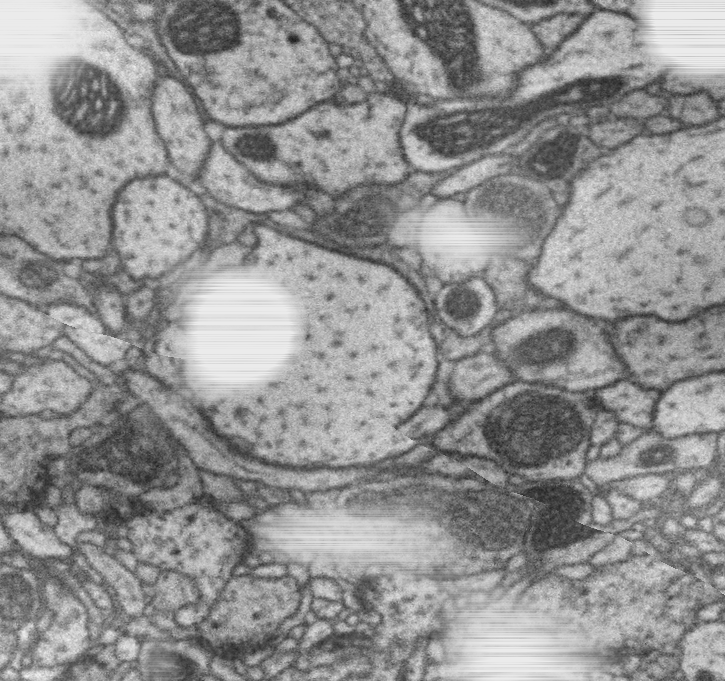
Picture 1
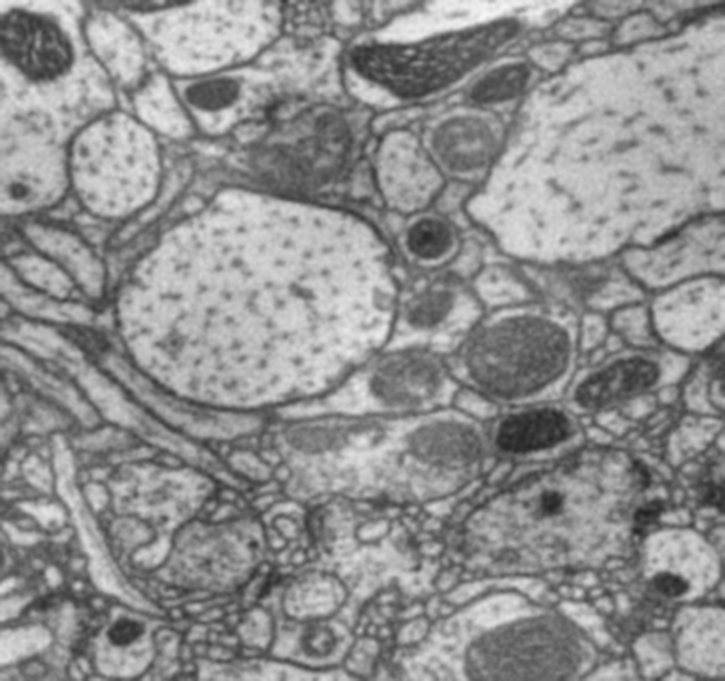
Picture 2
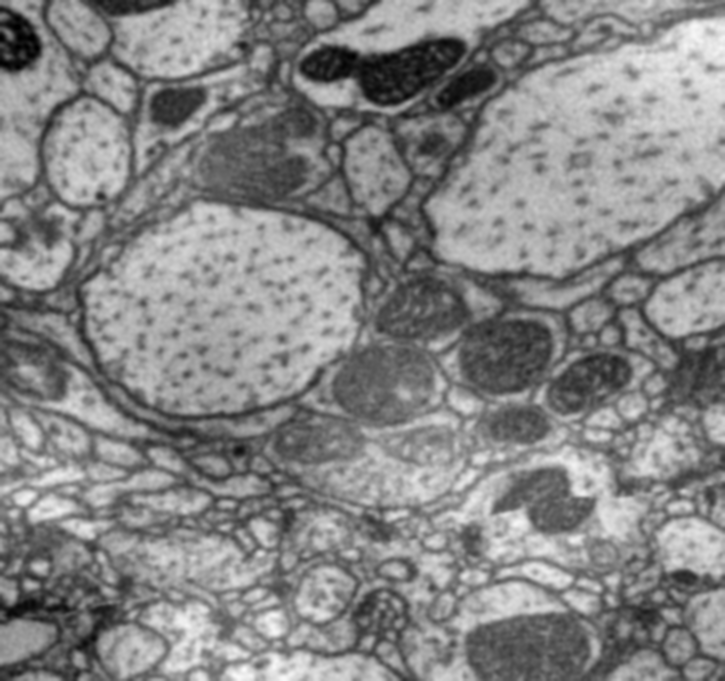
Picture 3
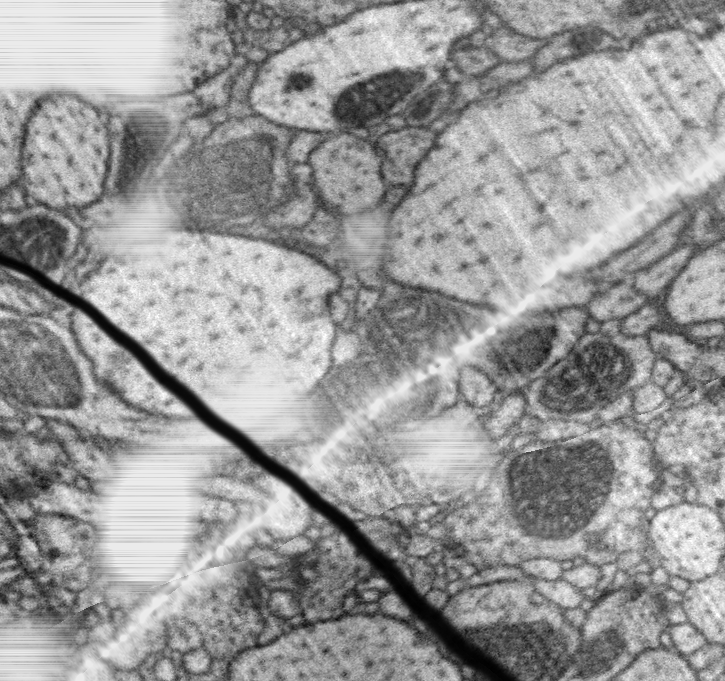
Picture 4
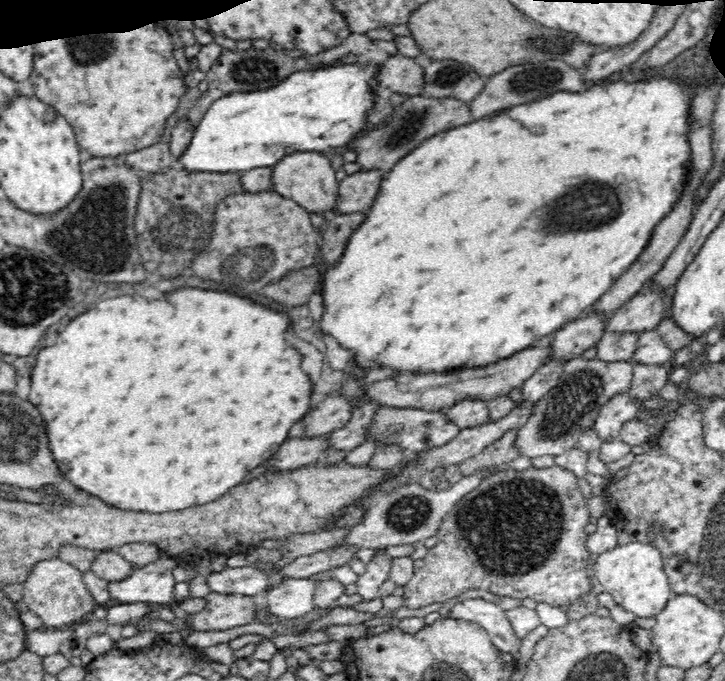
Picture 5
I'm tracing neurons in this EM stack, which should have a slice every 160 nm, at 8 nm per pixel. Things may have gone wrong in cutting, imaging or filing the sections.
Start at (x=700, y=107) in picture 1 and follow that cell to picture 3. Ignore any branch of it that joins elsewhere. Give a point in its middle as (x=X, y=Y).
(x=598, y=31)

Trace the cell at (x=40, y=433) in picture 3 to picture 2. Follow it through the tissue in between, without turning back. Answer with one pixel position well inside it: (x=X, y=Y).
(x=105, y=576)

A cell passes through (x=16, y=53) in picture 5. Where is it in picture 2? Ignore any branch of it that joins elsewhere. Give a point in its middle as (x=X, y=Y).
(x=116, y=44)

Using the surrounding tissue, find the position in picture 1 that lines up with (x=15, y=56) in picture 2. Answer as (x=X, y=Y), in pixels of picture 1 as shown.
(x=56, y=94)

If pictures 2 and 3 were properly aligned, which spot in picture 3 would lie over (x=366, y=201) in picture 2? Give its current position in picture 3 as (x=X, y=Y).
(x=348, y=205)

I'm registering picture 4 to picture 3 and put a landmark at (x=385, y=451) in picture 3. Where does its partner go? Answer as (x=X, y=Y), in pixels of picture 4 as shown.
(x=385, y=461)

